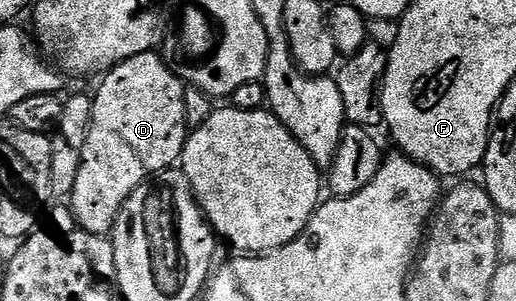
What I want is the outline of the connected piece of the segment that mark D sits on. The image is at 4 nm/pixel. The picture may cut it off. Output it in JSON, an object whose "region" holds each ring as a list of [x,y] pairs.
{"region":[[[156,51],[122,61],[100,81],[96,95],[91,96],[92,120],[70,206],[83,230],[107,236],[130,193],[144,180],[181,162],[190,128],[184,104],[186,84]]]}

